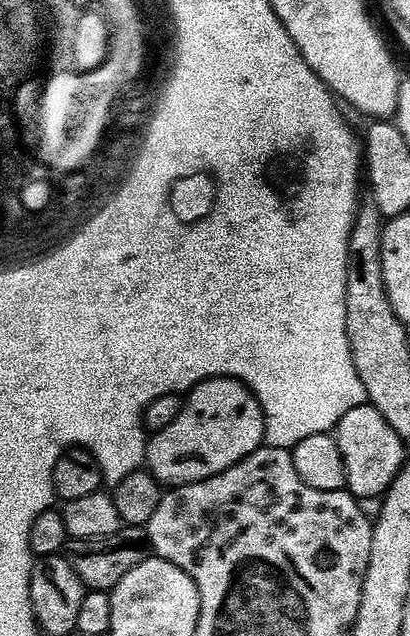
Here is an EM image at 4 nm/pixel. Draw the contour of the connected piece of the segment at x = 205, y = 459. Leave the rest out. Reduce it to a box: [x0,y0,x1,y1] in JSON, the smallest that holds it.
[147,375,265,485]

